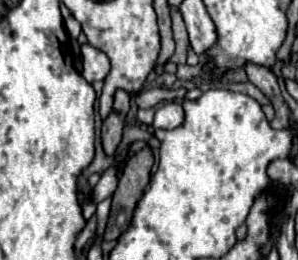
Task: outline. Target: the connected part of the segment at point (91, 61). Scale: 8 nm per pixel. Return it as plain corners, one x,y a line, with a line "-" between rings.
85,43
81,45
81,57
83,57
83,77
89,83
103,81
109,73
109,59
105,53
95,49
93,45

